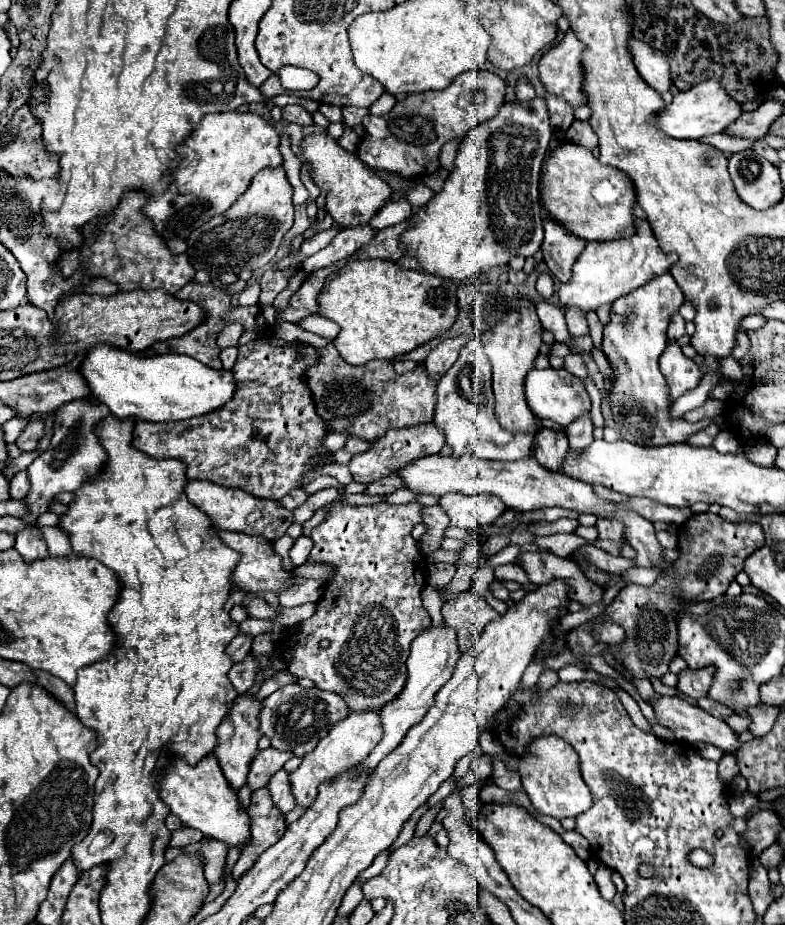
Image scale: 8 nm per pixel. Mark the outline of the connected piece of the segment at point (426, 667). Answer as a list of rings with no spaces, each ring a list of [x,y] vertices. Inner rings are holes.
[[[438,626],[438,628],[428,628],[424,630],[410,646],[410,656],[408,656],[408,678],[406,678],[406,686],[402,688],[402,692],[390,700],[388,704],[384,704],[378,714],[380,714],[380,726],[382,726],[382,740],[378,742],[378,746],[364,758],[364,762],[360,764],[362,772],[370,772],[378,766],[378,762],[382,758],[386,758],[406,736],[406,730],[410,726],[414,726],[416,722],[422,720],[422,716],[426,714],[426,710],[434,704],[434,696],[436,692],[452,678],[454,674],[454,666],[460,658],[458,652],[458,644],[454,638],[454,632],[446,626]]]

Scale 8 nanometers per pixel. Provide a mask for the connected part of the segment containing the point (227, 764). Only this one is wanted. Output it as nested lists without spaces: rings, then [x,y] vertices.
[[[238,696],[234,706],[230,708],[228,716],[224,718],[224,722],[218,728],[218,744],[214,748],[214,756],[220,762],[220,768],[228,780],[230,786],[234,786],[234,790],[238,792],[244,784],[246,784],[246,774],[250,768],[250,762],[258,750],[258,740],[260,740],[260,730],[258,730],[258,710],[260,710],[260,702],[254,700],[252,696]]]

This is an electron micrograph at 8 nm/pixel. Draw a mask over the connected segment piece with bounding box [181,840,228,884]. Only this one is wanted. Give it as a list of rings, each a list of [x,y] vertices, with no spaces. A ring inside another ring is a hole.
[[[210,842],[210,844],[192,843],[181,848],[186,854],[200,852],[206,860],[204,866],[204,876],[206,880],[212,882],[222,882],[224,874],[226,874],[226,854],[228,854],[228,844],[226,842]]]

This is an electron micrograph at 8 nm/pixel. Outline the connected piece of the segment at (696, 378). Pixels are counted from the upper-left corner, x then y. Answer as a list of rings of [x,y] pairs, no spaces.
[[[668,344],[666,350],[660,356],[660,372],[664,374],[670,390],[670,400],[678,400],[684,392],[694,390],[700,380],[702,372],[698,370],[698,364],[690,358],[686,358],[676,344]]]

